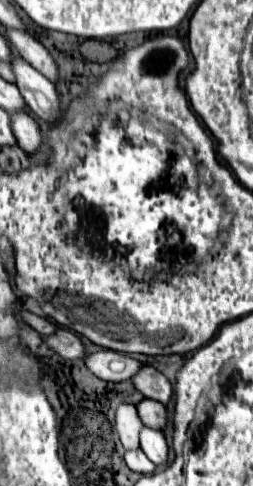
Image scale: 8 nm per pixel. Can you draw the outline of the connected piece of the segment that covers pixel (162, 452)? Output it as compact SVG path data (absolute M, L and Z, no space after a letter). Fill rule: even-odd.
M144 426L140 430L140 448L156 466L164 464L168 458L168 444L160 430L152 430L152 428Z

